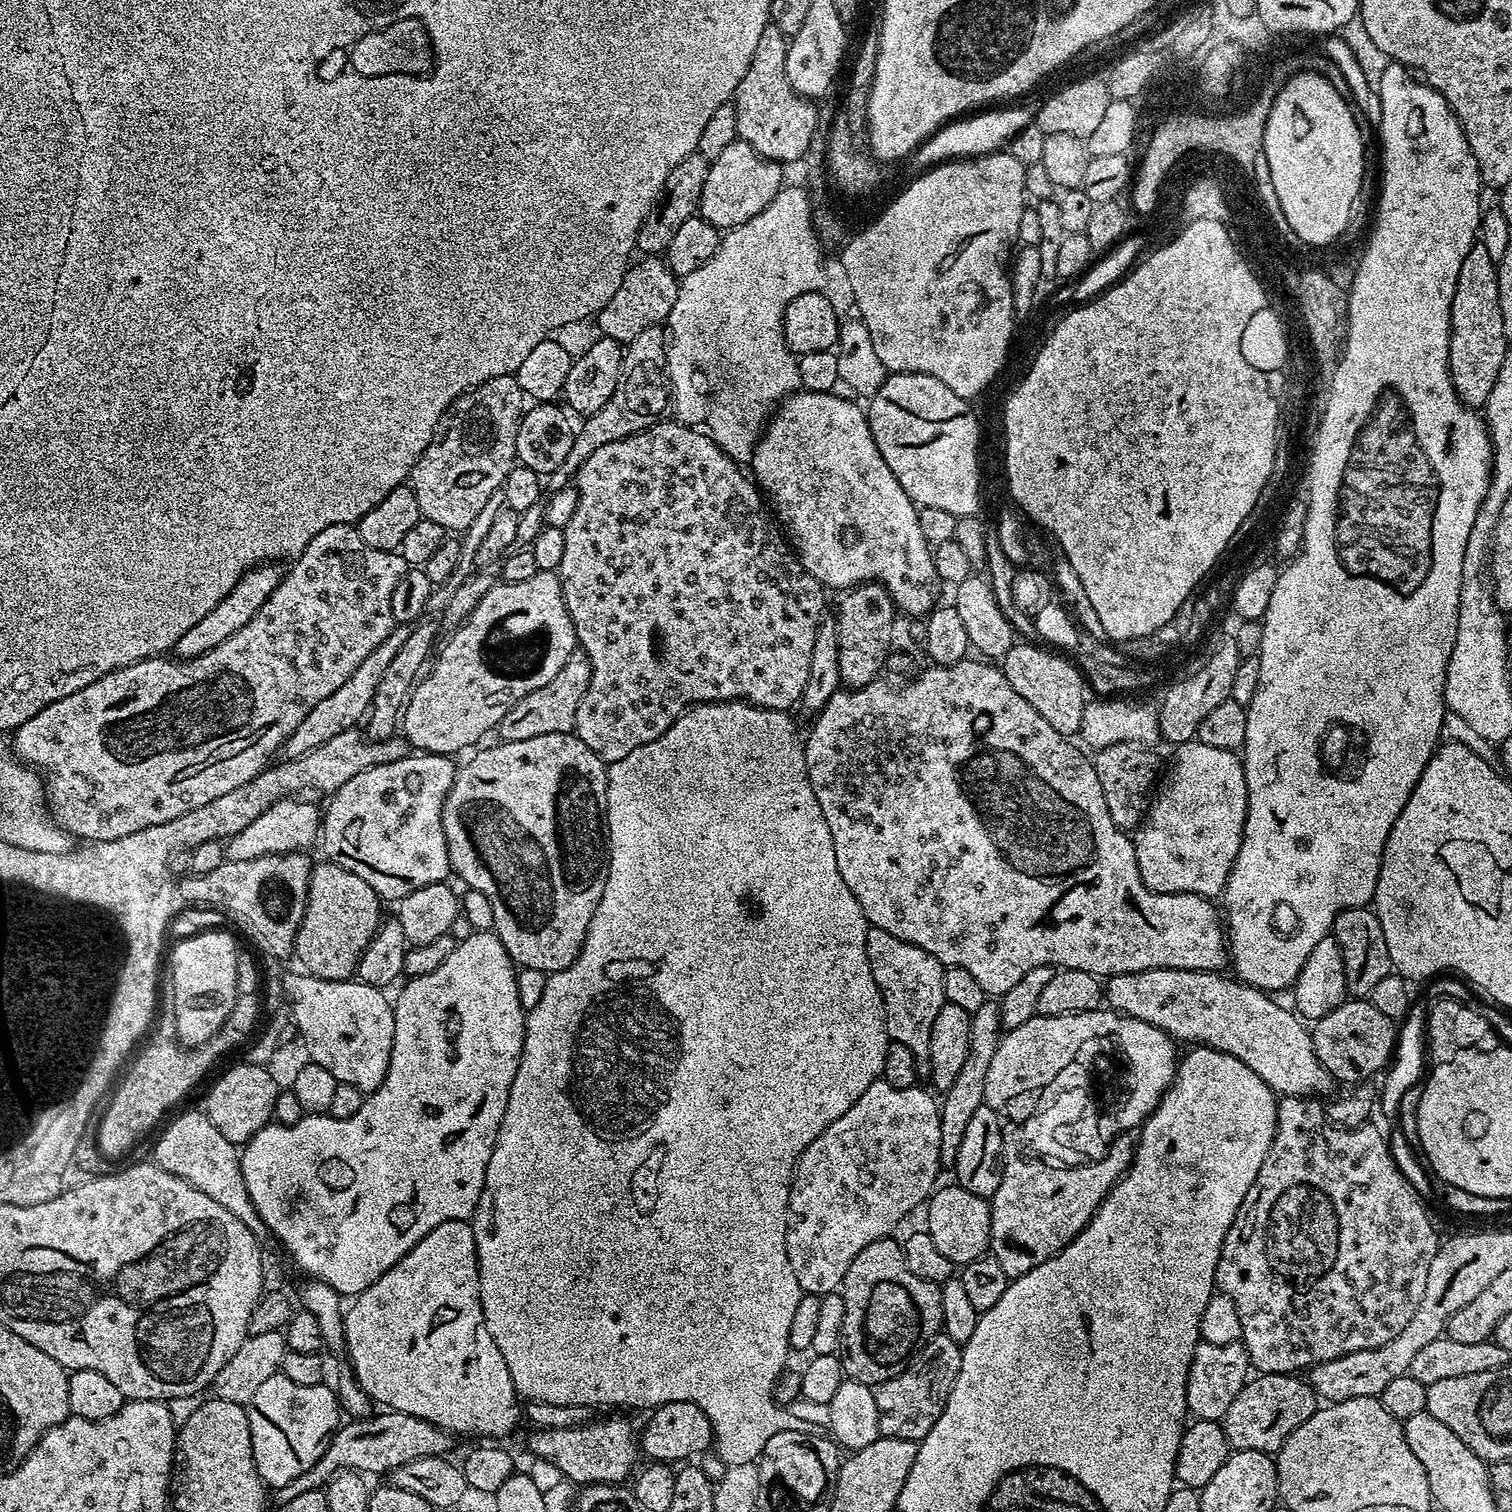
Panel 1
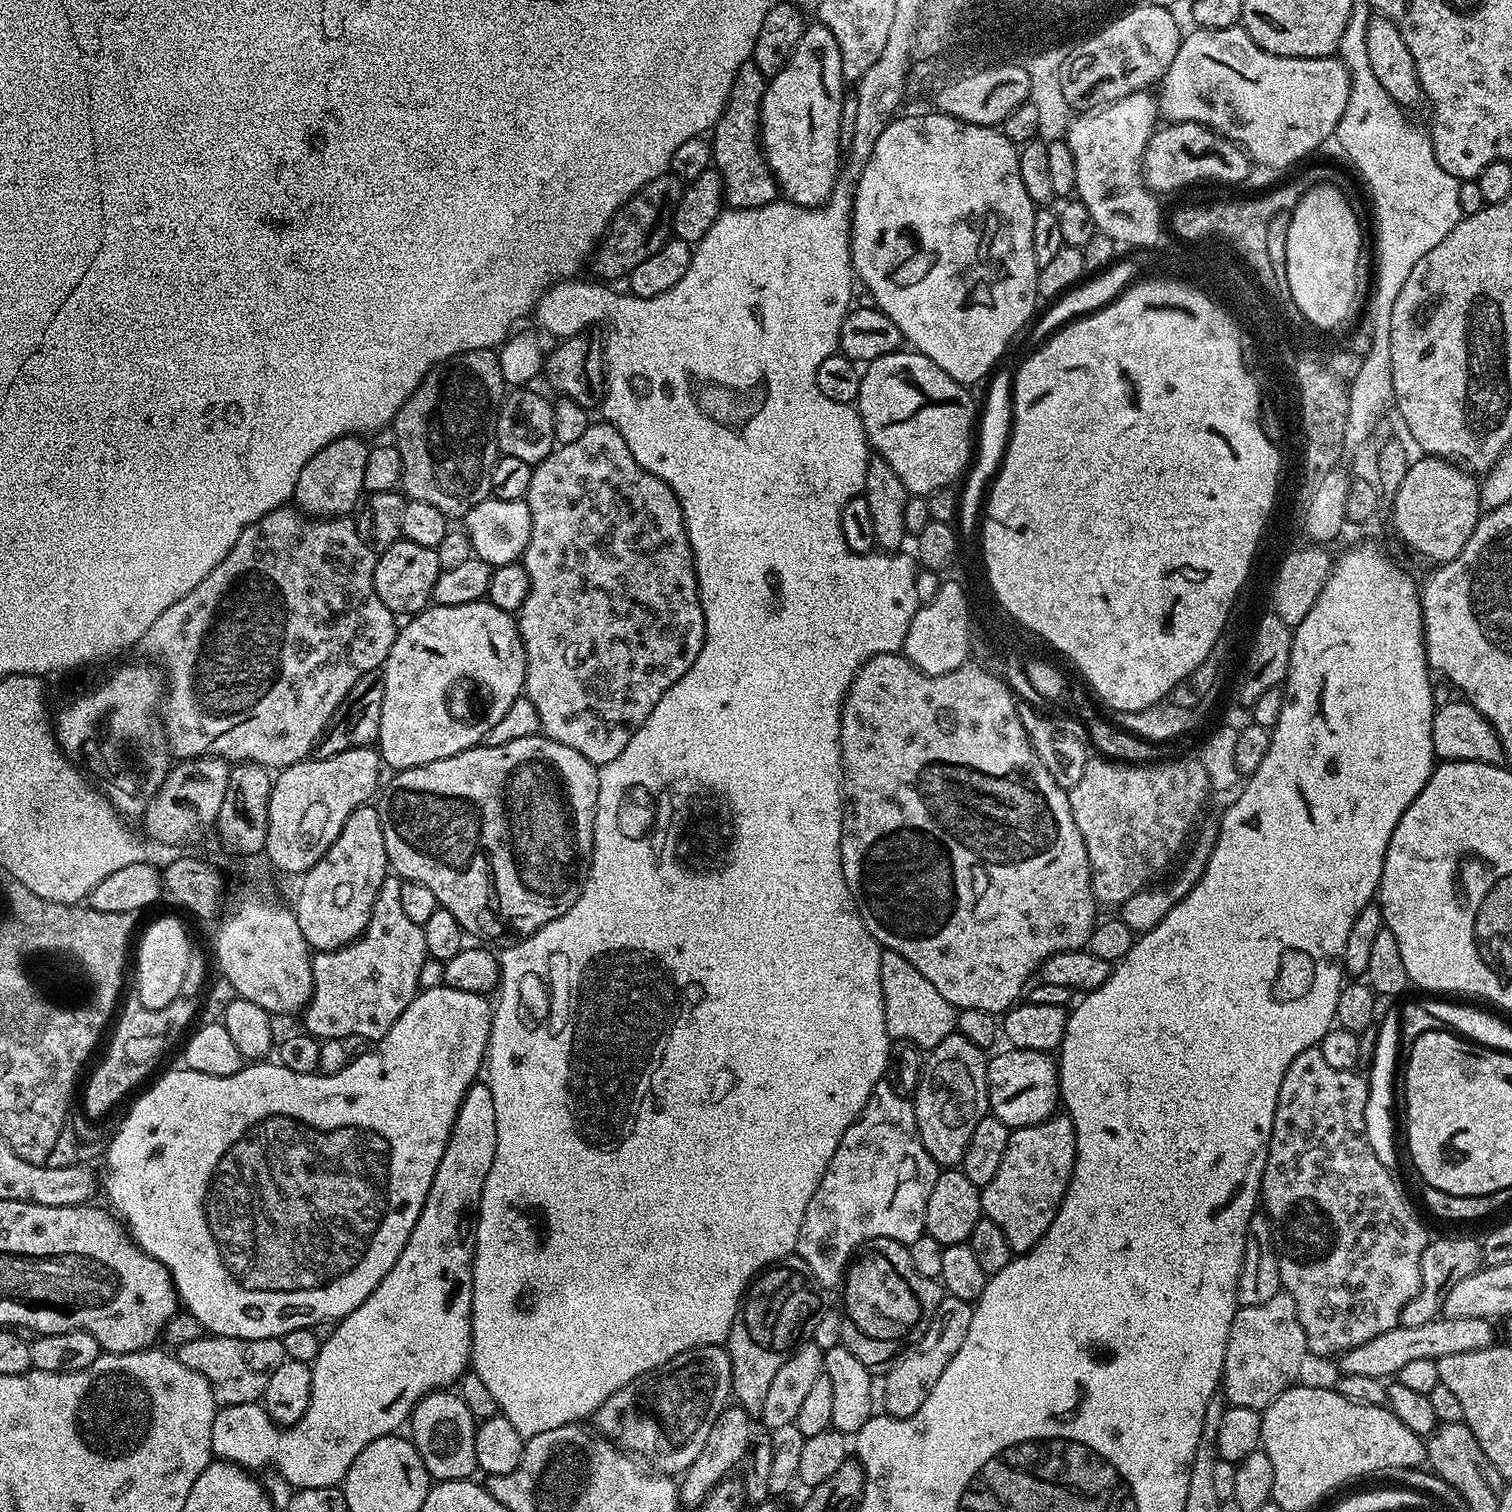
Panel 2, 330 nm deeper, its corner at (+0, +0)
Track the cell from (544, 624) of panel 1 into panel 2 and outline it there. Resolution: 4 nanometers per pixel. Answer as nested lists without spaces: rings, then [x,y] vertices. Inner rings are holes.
[[[487,599],[475,600],[462,606],[429,606],[422,612],[411,617],[408,625],[401,627],[396,634],[394,646],[390,646],[390,654],[384,660],[382,671],[386,682],[386,694],[382,694],[382,718],[380,719],[380,734],[378,737],[378,751],[381,761],[388,764],[392,770],[401,768],[421,768],[423,764],[438,762],[442,758],[450,758],[454,754],[464,752],[468,748],[475,748],[484,739],[484,735],[501,720],[502,714],[510,710],[524,690],[524,675],[526,674],[526,654],[524,643],[520,637],[520,626],[517,617],[506,610],[498,610],[498,606],[488,603]]]

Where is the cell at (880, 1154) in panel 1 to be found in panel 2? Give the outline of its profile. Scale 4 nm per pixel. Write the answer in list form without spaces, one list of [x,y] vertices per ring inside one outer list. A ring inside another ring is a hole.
[[[886,1082],[876,1084],[871,1098],[861,1110],[858,1119],[848,1127],[846,1134],[842,1134],[842,1142],[838,1142],[838,1150],[834,1150],[834,1158],[830,1158],[830,1166],[826,1166],[826,1174],[822,1174],[822,1182],[818,1182],[818,1190],[814,1190],[814,1198],[810,1198],[810,1206],[806,1206],[806,1214],[798,1234],[795,1255],[804,1259],[810,1274],[814,1274],[814,1278],[818,1278],[818,1282],[825,1290],[832,1290],[835,1284],[837,1287],[843,1281],[845,1271],[854,1253],[867,1240],[890,1238],[907,1246],[920,1236],[925,1235],[926,1202],[930,1202],[930,1190],[934,1190],[934,1182],[940,1177],[940,1173],[941,1169],[934,1162],[934,1158],[930,1158],[930,1154],[926,1154],[926,1146],[922,1146],[922,1138],[918,1134],[916,1125],[916,1109],[913,1101],[909,1097],[898,1095]]]

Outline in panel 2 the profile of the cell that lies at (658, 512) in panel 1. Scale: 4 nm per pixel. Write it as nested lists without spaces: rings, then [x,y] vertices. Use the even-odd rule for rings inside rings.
[[[589,423],[582,438],[553,448],[541,464],[533,467],[530,490],[526,497],[530,506],[532,529],[530,542],[522,557],[526,574],[530,574],[530,594],[526,594],[526,602],[522,602],[518,613],[520,637],[526,654],[523,695],[528,696],[530,702],[534,702],[534,710],[538,710],[540,732],[554,742],[562,742],[562,746],[570,746],[570,750],[578,750],[582,758],[597,766],[614,762],[614,758],[626,750],[626,742],[630,742],[642,722],[650,718],[650,710],[654,710],[658,698],[662,698],[662,694],[666,694],[666,690],[670,690],[670,686],[674,686],[674,682],[678,682],[678,678],[682,678],[682,674],[694,666],[694,658],[698,658],[698,650],[702,650],[704,641],[704,615],[700,605],[696,568],[692,564],[688,531],[678,498],[674,490],[662,482],[662,478],[642,470],[642,466],[634,462],[634,454],[630,454],[626,438],[618,434],[613,424],[599,423]]]

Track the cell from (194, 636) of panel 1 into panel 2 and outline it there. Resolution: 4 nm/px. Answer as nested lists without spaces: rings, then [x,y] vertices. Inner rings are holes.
[[[357,435],[335,439],[306,462],[302,473],[293,481],[292,498],[299,511],[312,518],[342,518],[352,513],[364,494],[369,445],[361,440]]]

